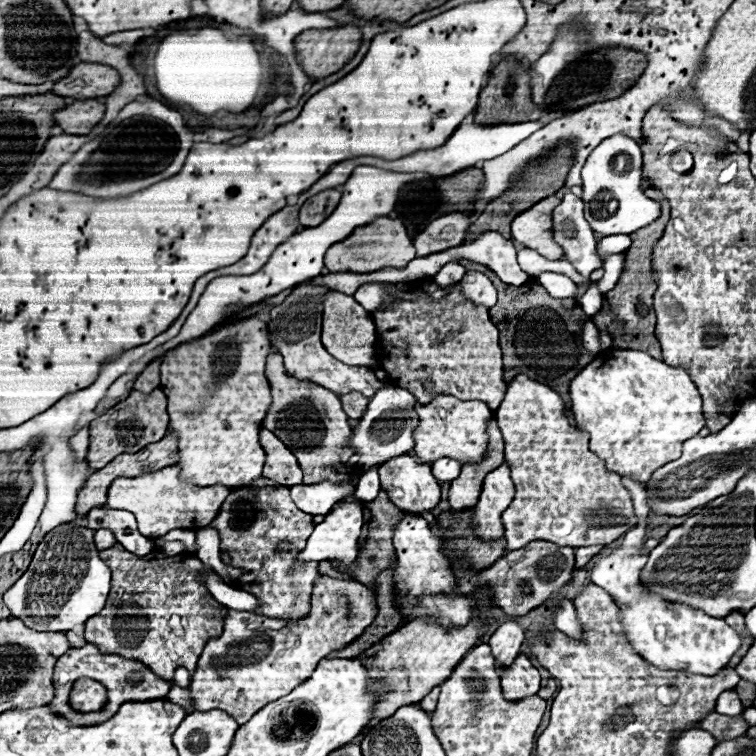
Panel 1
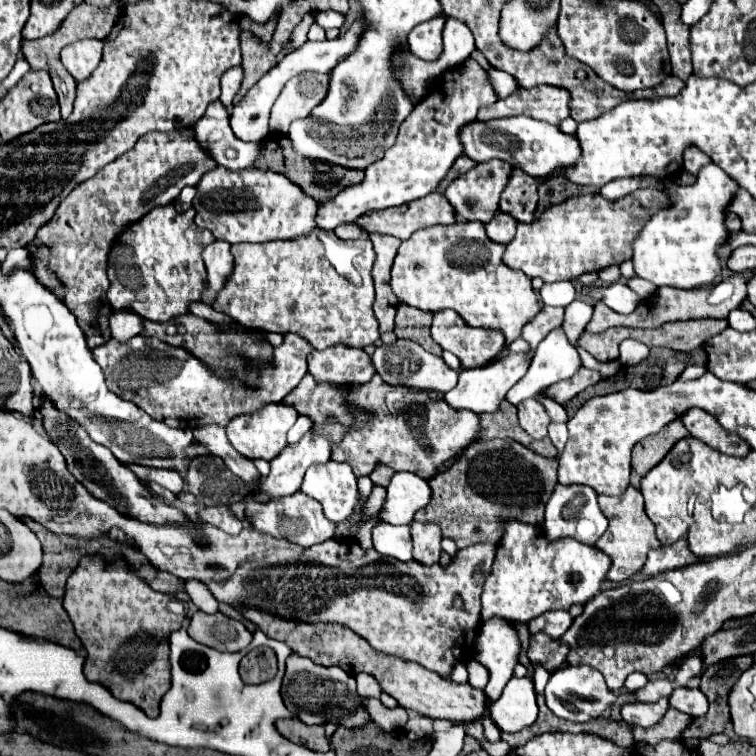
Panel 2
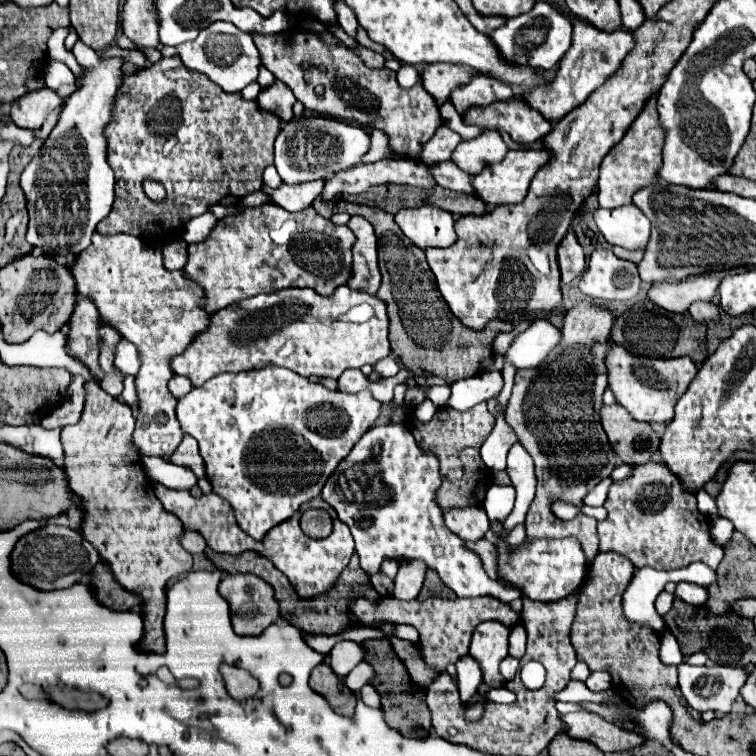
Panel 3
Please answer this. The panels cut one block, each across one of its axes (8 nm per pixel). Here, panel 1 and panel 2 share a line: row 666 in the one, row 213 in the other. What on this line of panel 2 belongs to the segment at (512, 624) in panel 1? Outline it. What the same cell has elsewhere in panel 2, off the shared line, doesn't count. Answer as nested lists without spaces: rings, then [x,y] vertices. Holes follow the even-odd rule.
[[[498,212],[494,216],[494,220],[490,220],[486,224],[486,234],[490,240],[494,240],[498,244],[508,244],[516,234],[516,226],[518,226],[518,222],[510,214]]]

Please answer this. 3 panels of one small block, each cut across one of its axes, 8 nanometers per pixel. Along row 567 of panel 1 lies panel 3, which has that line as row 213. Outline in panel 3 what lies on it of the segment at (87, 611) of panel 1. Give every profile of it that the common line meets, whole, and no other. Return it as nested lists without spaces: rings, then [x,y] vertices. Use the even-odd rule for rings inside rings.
[[[76,42],[72,48],[72,54],[76,56],[78,64],[88,68],[88,74],[81,78],[79,88],[72,93],[72,96],[64,102],[58,124],[48,136],[48,148],[54,154],[46,154],[50,164],[48,168],[54,170],[34,170],[34,164],[28,164],[20,176],[20,186],[26,194],[28,200],[28,214],[30,214],[30,224],[28,224],[28,234],[26,240],[40,248],[46,256],[62,258],[62,260],[72,260],[76,258],[84,248],[90,246],[92,232],[98,226],[98,222],[110,212],[112,202],[114,202],[114,172],[106,162],[106,138],[102,136],[104,126],[110,122],[110,110],[114,96],[120,88],[120,66],[122,60],[100,60],[98,52],[86,46],[84,42]]]

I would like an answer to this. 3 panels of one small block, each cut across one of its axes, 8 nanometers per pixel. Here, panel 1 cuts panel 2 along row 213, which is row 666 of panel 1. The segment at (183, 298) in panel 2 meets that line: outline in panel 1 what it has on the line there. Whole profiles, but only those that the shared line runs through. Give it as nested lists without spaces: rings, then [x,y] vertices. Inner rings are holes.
[[[120,544],[102,550],[100,558],[112,570],[112,588],[102,612],[86,620],[84,638],[104,654],[120,654],[144,662],[166,680],[174,678],[178,666],[188,668],[192,674],[206,642],[222,634],[224,618],[230,612],[220,602],[214,602],[206,584],[198,580],[204,564],[190,554],[166,556],[158,548],[140,558]],[[174,614],[180,616],[180,634],[170,624]]]

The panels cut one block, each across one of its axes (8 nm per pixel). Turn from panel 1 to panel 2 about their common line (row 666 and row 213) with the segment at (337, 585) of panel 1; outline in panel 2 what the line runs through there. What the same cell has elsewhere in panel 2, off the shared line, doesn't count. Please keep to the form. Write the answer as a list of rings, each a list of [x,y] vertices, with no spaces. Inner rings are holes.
[[[216,166],[200,178],[196,190],[198,192],[192,202],[196,224],[198,228],[208,228],[216,240],[226,240],[230,244],[292,240],[314,230],[314,212],[318,212],[318,202],[278,172],[260,168],[230,172]]]

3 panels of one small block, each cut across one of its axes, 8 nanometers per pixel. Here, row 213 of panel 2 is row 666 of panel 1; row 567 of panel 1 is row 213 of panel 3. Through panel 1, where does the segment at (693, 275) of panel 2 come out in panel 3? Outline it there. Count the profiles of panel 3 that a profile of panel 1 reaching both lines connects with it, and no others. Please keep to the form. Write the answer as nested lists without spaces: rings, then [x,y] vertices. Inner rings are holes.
[[[630,204],[614,210],[598,208],[594,212],[594,222],[608,244],[624,246],[624,248],[646,248],[650,236],[650,220],[644,212]]]

